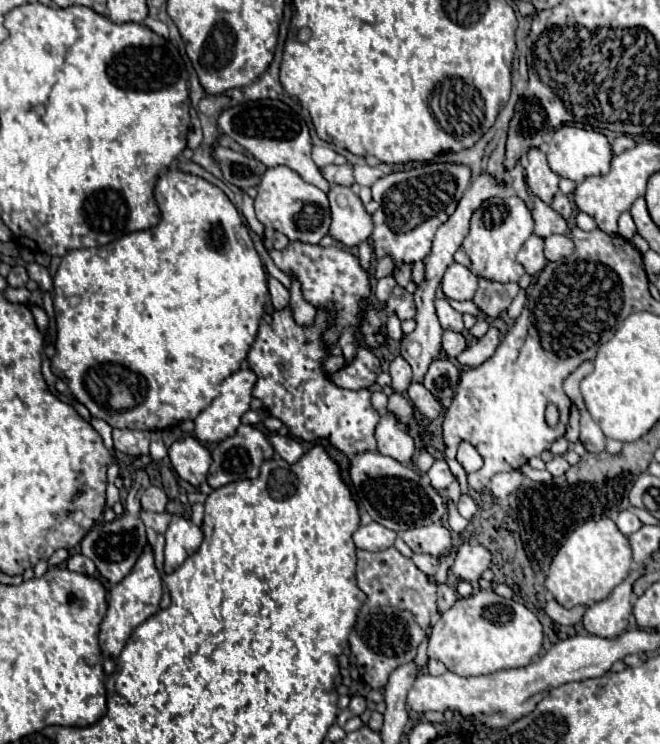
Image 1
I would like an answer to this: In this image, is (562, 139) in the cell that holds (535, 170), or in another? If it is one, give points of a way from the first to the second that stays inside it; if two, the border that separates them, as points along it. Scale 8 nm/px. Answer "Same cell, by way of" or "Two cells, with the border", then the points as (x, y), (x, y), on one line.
Two cells, with the border (546, 153), (546, 159), (549, 163), (549, 168), (551, 168), (551, 170), (553, 170), (553, 172), (555, 172), (555, 174), (558, 174), (560, 177)

